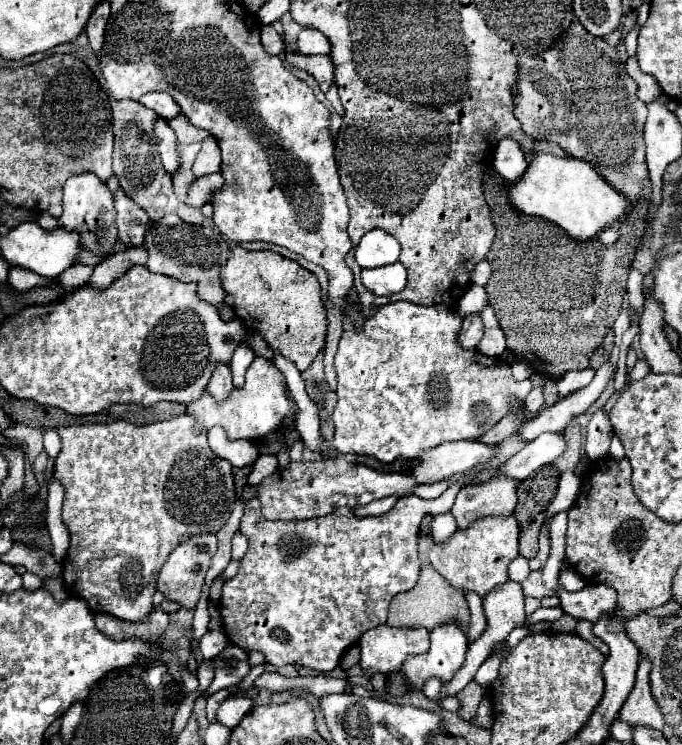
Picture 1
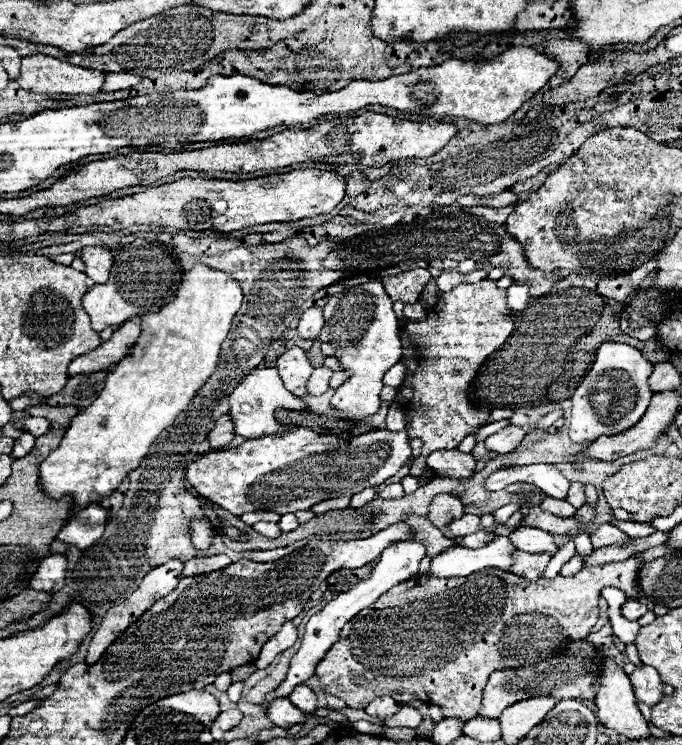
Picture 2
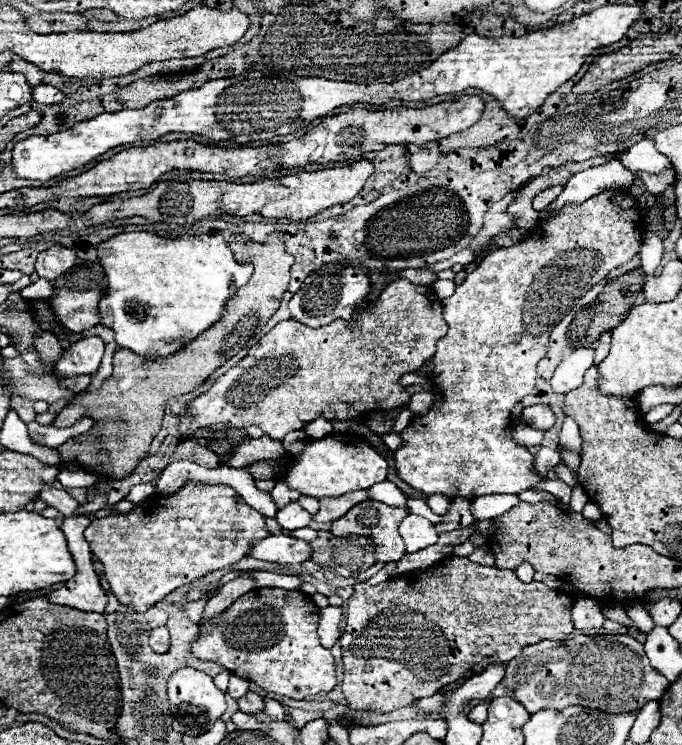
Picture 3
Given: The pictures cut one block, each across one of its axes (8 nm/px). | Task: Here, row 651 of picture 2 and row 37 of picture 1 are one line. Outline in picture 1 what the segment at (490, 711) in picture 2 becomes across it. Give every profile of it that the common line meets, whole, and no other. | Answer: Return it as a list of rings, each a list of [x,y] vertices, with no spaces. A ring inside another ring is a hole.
[[[576,20],[552,48],[534,58],[520,58],[516,118],[522,122],[522,130],[526,130],[526,134],[530,134],[532,138],[556,142],[570,156],[590,162],[614,188],[624,192],[634,206],[640,198],[650,198],[650,178],[642,140],[646,104],[636,98],[636,82],[628,76],[624,62],[626,56],[622,56],[602,38],[592,36]]]

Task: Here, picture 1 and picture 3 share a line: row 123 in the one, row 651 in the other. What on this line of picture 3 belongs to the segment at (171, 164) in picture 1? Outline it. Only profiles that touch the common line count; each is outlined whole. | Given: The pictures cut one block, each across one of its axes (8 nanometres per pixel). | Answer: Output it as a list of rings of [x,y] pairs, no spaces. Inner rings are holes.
[[[158,626],[152,630],[150,634],[150,648],[158,654],[164,654],[168,652],[170,648],[170,634],[168,634],[168,628],[166,626]]]

